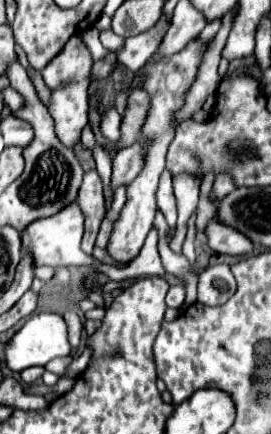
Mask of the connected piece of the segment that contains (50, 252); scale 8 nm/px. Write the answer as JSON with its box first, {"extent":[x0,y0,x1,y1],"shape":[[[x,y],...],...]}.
{"extent":[23,202,91,266],"shape":[[[77,202],[67,204],[65,208],[61,208],[61,212],[49,216],[49,218],[41,218],[35,220],[33,224],[29,224],[29,228],[23,232],[23,248],[33,252],[35,264],[37,266],[81,266],[87,264],[91,258],[87,258],[81,252],[81,238],[83,238],[83,224],[85,224],[85,214],[81,212],[81,206]]]}

